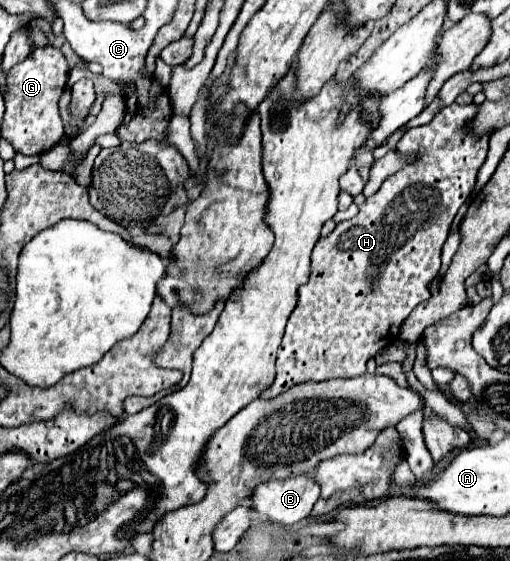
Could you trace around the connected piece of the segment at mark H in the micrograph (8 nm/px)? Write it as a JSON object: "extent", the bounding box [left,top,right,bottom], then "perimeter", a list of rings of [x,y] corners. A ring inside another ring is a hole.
{"extent":[261,102,490,399],"perimeter":[[[454,102],[449,107],[443,107],[431,122],[408,129],[396,149],[403,154],[411,153],[413,161],[389,175],[381,189],[359,205],[359,213],[353,219],[337,223],[333,233],[317,241],[309,283],[299,289],[299,303],[289,317],[283,343],[279,347],[277,377],[273,387],[269,385],[269,389],[261,393],[261,399],[277,397],[297,381],[325,381],[363,375],[367,359],[393,345],[407,315],[421,301],[431,297],[429,283],[437,277],[441,267],[441,247],[449,235],[451,221],[471,195],[477,171],[487,153],[490,134],[475,135],[467,129],[477,112],[475,103],[458,105]]]}

